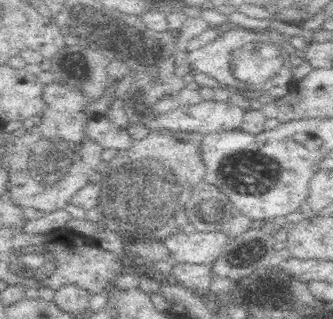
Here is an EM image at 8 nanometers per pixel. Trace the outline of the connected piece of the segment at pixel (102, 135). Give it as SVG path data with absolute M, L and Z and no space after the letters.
M92 115L92 118L86 120L84 135L103 149L117 149L126 153L133 146L132 137L126 133L126 129L116 127L113 122L108 123L104 117L98 115Z

